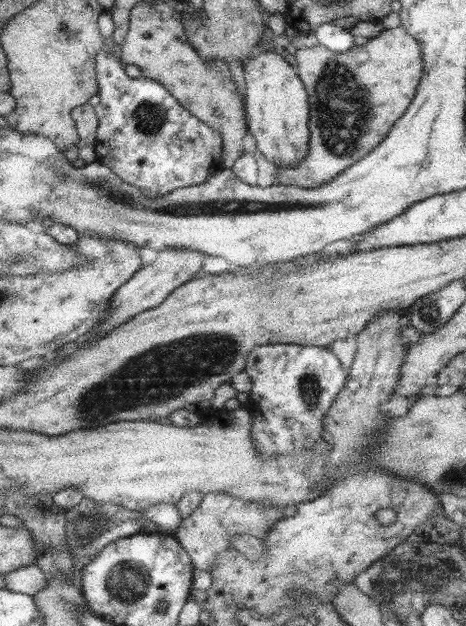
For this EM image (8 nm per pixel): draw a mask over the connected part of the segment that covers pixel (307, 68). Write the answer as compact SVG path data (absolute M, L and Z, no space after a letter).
M401 26L383 28L361 47L351 47L345 53L333 53L323 45L292 51L297 77L307 92L309 106L308 148L306 157L293 165L275 165L279 184L311 189L331 181L349 165L369 153L391 129L393 122L407 109L423 71L418 43Z

